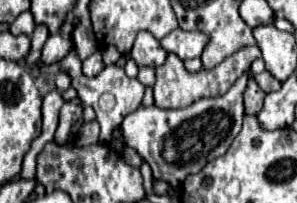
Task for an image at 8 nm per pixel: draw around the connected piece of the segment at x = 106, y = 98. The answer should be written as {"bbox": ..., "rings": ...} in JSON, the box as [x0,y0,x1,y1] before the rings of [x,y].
{"bbox":[50,45,144,145],"rings":[[[74,45],[70,47],[68,55],[66,55],[62,61],[58,61],[58,63],[54,63],[54,65],[50,67],[50,71],[54,71],[54,73],[64,71],[64,73],[70,75],[72,87],[78,91],[80,101],[82,101],[84,105],[90,105],[90,107],[96,111],[96,121],[100,123],[100,143],[104,143],[104,145],[110,143],[114,127],[118,127],[128,113],[136,111],[136,109],[140,107],[140,103],[142,103],[142,97],[144,97],[144,85],[142,85],[138,79],[130,79],[130,77],[124,73],[124,69],[122,69],[122,67],[116,67],[116,65],[108,65],[100,75],[88,79],[88,77],[82,73],[82,61],[76,54]]]}

